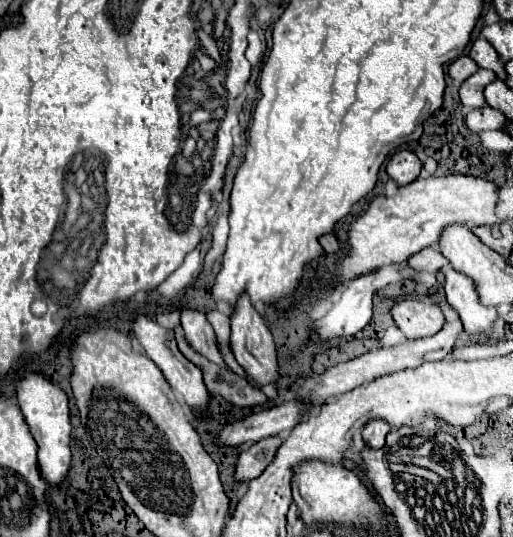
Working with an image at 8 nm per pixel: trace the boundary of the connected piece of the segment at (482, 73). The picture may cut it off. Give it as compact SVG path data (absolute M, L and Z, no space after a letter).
M478 69L478 71L474 73L474 77L466 79L466 83L462 83L462 87L460 87L460 101L462 101L464 113L486 105L484 87L486 87L488 83L492 83L494 79L496 79L494 73L490 73L488 69Z

